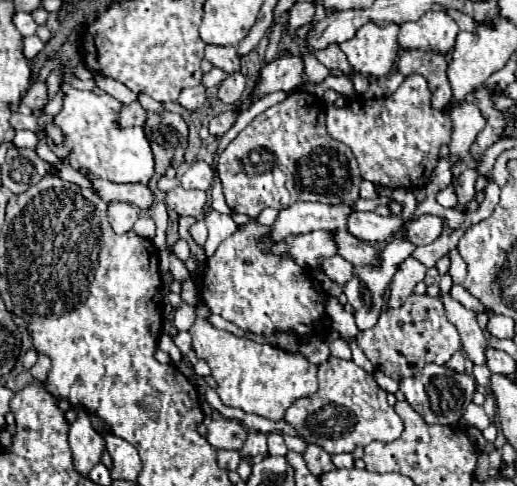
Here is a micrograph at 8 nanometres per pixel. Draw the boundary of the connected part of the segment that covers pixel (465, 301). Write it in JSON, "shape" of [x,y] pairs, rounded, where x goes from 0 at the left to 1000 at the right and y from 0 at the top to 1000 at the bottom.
{"shape":[[[878,588],[878,593],[870,597],[870,605],[874,605],[874,613],[882,613],[894,630],[901,630],[901,634],[909,634],[909,638],[921,638],[921,642],[940,642],[940,634],[936,634],[913,605],[905,605],[894,588]]]}

